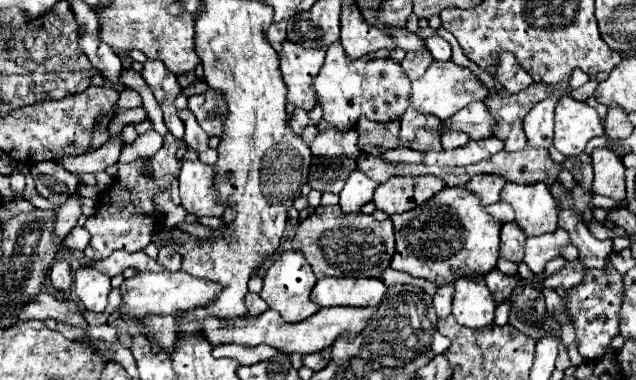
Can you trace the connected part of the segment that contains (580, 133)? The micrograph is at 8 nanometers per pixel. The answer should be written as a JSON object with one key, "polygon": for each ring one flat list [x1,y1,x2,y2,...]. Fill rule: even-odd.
{"polygon":[[562,96,556,104,554,146,564,156,578,156,586,142,604,136,604,124,594,108,570,96]]}

